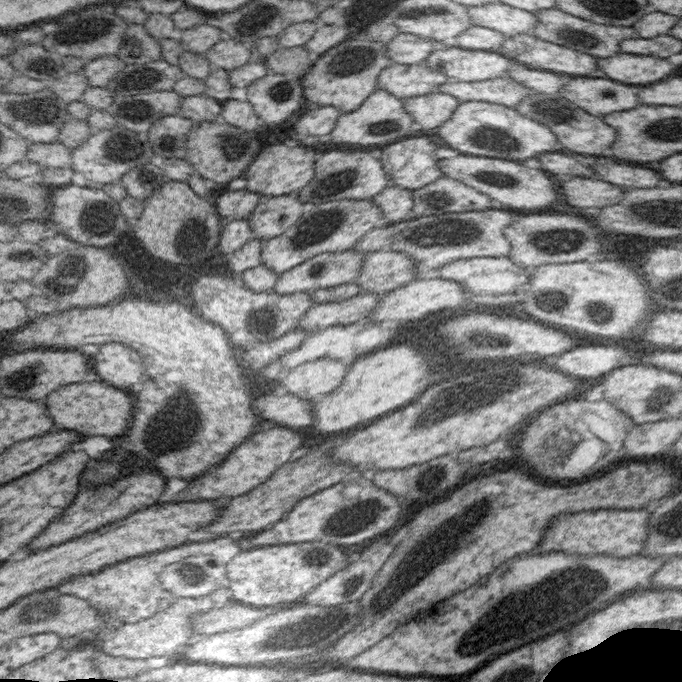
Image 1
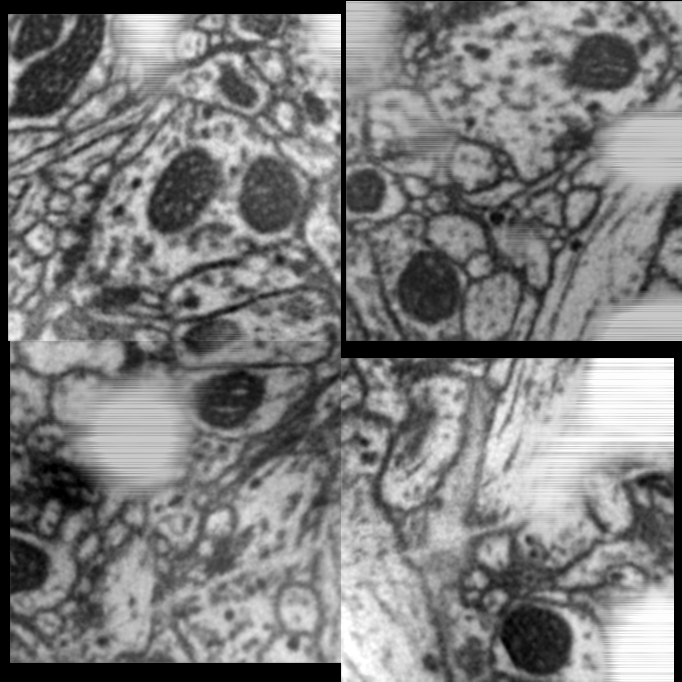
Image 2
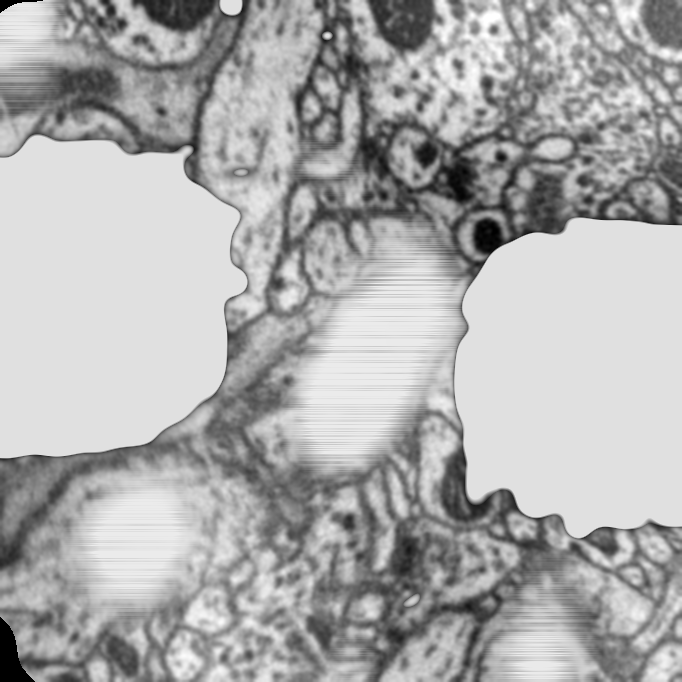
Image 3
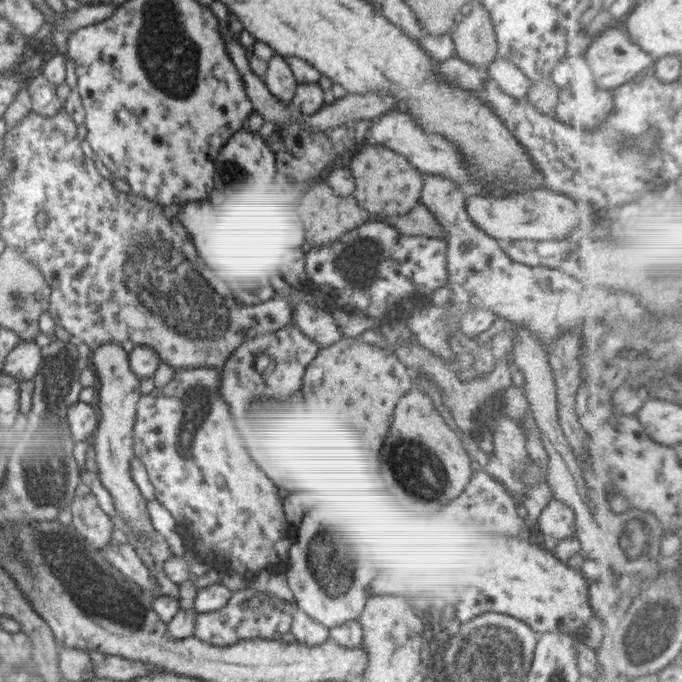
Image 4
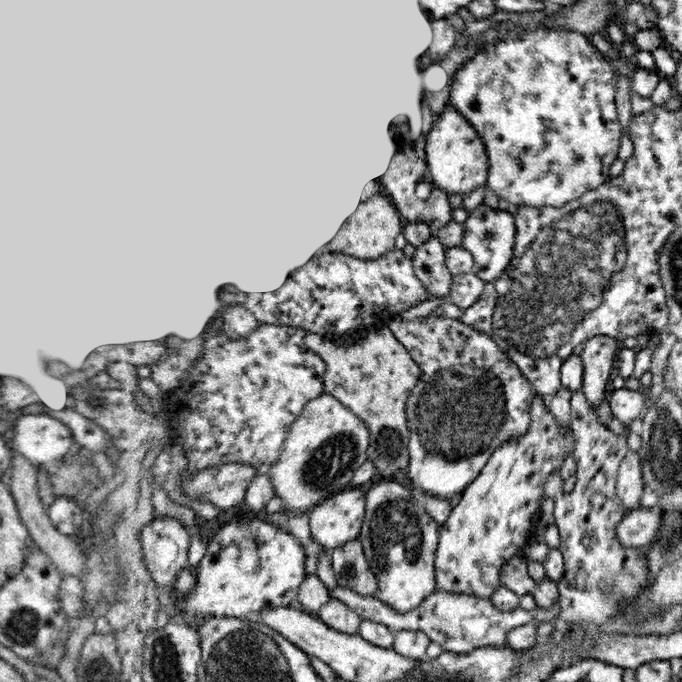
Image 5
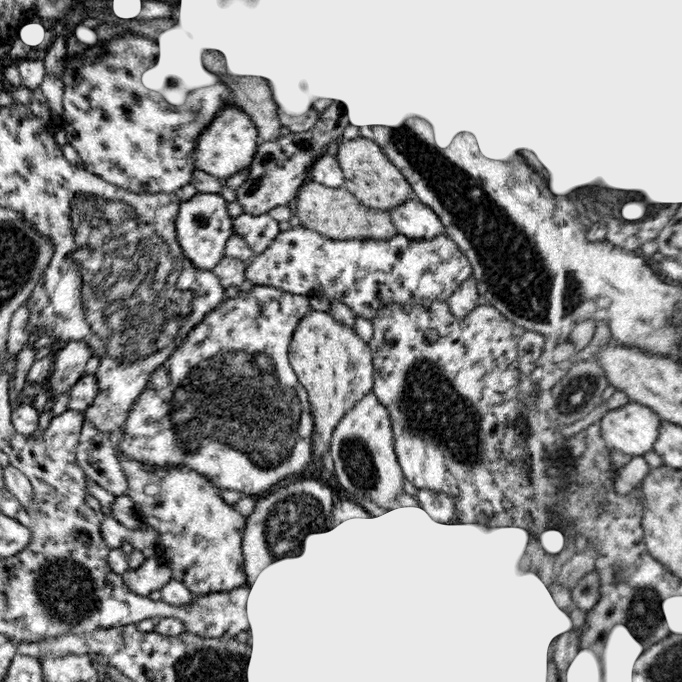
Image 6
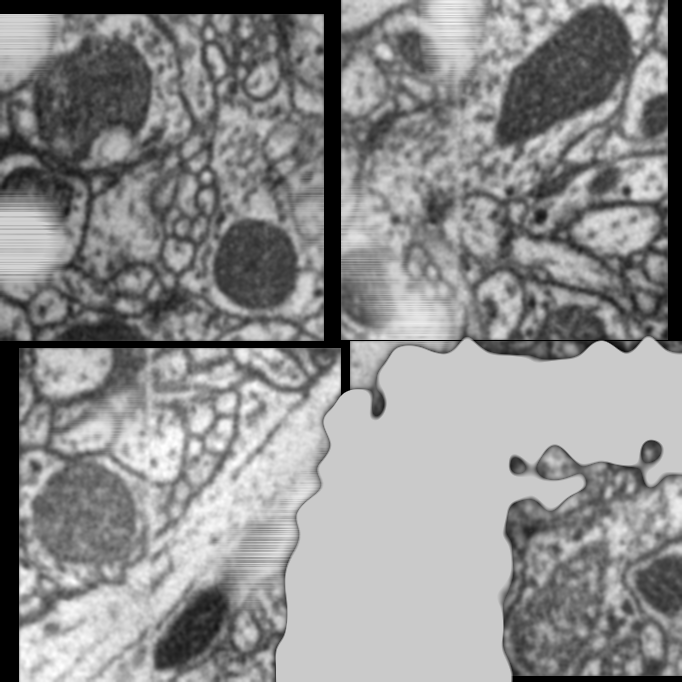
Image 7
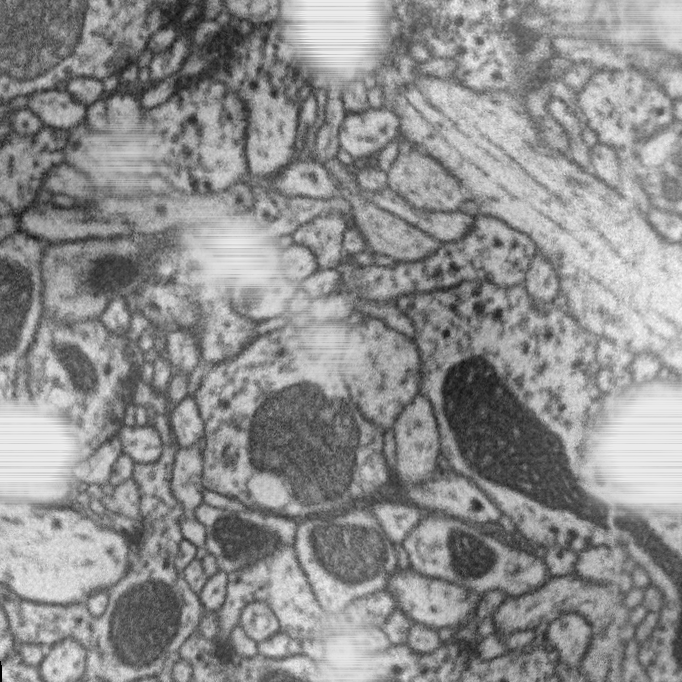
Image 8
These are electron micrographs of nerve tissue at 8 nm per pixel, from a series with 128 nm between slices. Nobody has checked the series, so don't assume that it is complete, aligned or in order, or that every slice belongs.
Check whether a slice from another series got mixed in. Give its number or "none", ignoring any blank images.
1

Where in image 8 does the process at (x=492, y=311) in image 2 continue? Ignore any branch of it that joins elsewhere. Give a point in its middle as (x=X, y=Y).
(x=419, y=179)

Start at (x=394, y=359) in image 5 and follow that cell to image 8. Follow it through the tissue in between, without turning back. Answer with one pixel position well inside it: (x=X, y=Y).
(x=383, y=373)

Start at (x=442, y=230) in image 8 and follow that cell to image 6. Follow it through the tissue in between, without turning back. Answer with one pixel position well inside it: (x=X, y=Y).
(x=415, y=220)

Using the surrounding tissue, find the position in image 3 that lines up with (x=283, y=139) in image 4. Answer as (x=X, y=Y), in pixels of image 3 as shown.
(x=366, y=153)

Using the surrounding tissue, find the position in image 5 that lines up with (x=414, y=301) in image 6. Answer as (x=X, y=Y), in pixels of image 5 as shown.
(x=289, y=312)

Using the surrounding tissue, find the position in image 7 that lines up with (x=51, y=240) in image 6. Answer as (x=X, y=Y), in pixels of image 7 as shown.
(x=640, y=572)

